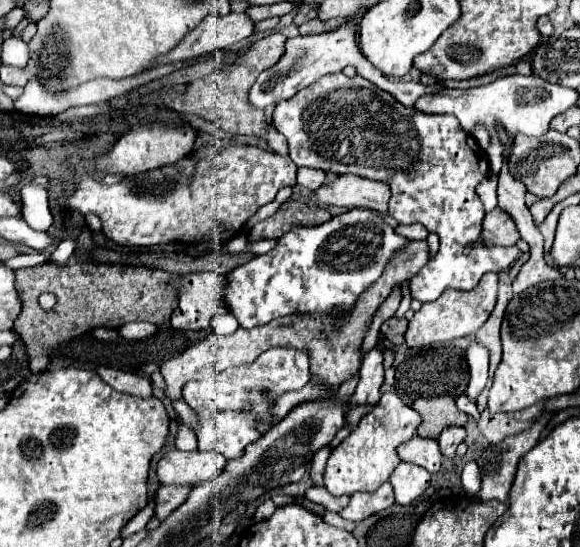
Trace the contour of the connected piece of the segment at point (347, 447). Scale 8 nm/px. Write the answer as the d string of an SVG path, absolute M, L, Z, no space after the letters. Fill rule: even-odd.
M387 392L381 396L379 404L361 418L361 422L351 430L351 434L331 450L325 466L325 488L333 496L351 496L355 492L373 492L383 482L389 480L391 472L397 468L401 458L397 456L397 446L407 442L421 424L421 416L403 404L397 394Z

